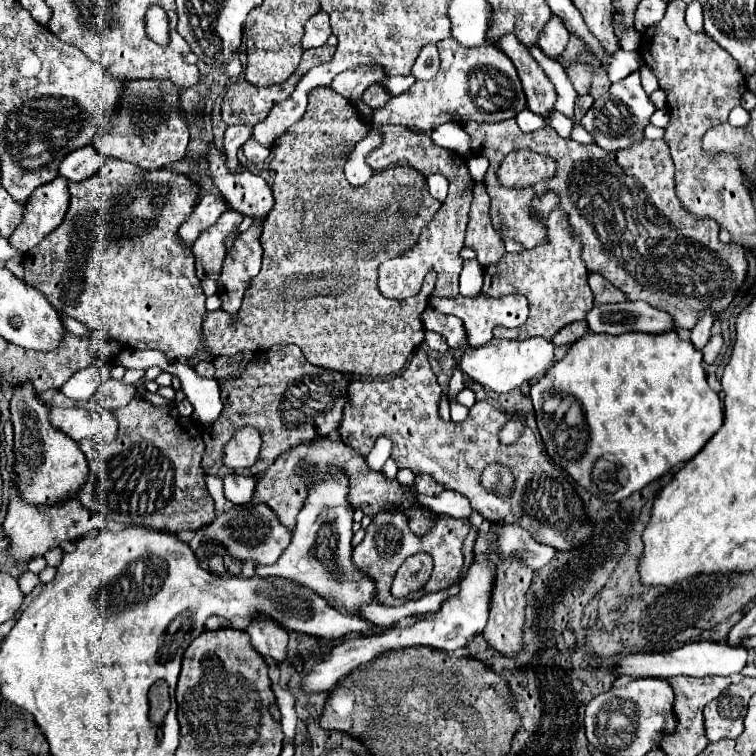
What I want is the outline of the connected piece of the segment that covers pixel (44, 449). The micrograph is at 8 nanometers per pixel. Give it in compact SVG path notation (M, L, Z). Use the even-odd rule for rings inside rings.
M30 385L12 391L10 413L14 423L14 475L20 497L30 505L60 505L72 499L88 477L88 463L78 443L70 437L50 429L46 413L50 409L44 401L38 401L38 395Z

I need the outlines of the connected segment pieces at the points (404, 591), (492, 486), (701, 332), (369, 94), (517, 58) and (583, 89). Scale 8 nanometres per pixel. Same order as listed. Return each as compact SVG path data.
M414 553L410 559L402 563L402 567L396 571L396 577L392 581L392 595L394 597L406 597L410 593L416 593L426 585L432 573L432 557L428 553Z
M488 465L482 473L484 489L494 492L502 499L508 498L514 489L514 475L506 465Z
M706 309L706 311L700 313L698 323L690 329L690 341L694 343L696 349L702 349L702 347L708 343L708 339L710 339L710 329L712 329L712 323L714 323L714 321L716 321L716 319L714 319L714 315L712 315L710 309Z
M370 85L362 95L364 105L368 105L370 109L378 109L378 105L384 105L388 99L390 99L390 95L378 85Z
M504 37L502 43L496 43L516 65L524 93L526 93L526 107L544 117L550 119L552 111L556 109L556 89L552 81L542 73L542 67L536 63L536 59L528 53L528 49L516 39L516 37Z
M574 63L566 69L566 73L568 73L570 81L574 83L574 89L578 91L578 95L586 95L588 87L590 87L590 81L592 81L592 75L594 75L594 67Z

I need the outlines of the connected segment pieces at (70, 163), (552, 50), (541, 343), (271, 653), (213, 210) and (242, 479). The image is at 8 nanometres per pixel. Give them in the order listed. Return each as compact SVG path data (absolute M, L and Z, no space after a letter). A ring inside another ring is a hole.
M86 145L86 147L80 147L76 151L72 151L62 163L60 163L60 175L66 177L68 181L82 181L90 175L94 175L104 163L104 157L92 147L92 145Z
M552 17L548 21L548 25L542 29L540 39L538 39L538 47L540 51L550 57L556 59L558 55L562 55L562 51L566 49L570 39L570 33L566 31L566 27L562 25L562 21L558 21L558 17Z
M532 337L532 339L492 339L482 347L470 349L460 357L460 371L464 375L468 375L472 381L496 391L496 393L508 393L516 387L520 387L522 383L544 375L550 367L554 359L554 345L546 339L540 337Z
M256 619L250 623L246 633L250 635L254 649L262 657L272 659L278 665L286 661L286 643L288 643L286 629L272 623L270 619Z
M210 193L202 195L202 201L198 201L198 205L194 207L192 215L180 225L178 229L178 239L182 241L184 247L192 247L194 241L198 239L198 235L202 231L206 231L210 225L214 225L220 217L222 211L226 211L226 201L224 199L216 199Z
M226 475L224 477L224 495L230 503L234 505L244 505L250 503L252 491L256 485L256 477L246 477L246 475Z

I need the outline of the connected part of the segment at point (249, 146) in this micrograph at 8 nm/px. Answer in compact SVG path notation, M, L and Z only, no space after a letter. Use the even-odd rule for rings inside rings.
M248 139L248 141L242 145L242 153L244 153L244 157L246 157L248 161L252 161L252 163L264 163L264 161L268 159L268 155L270 155L270 149L264 147L264 145L260 145L260 143L256 143L254 139Z

